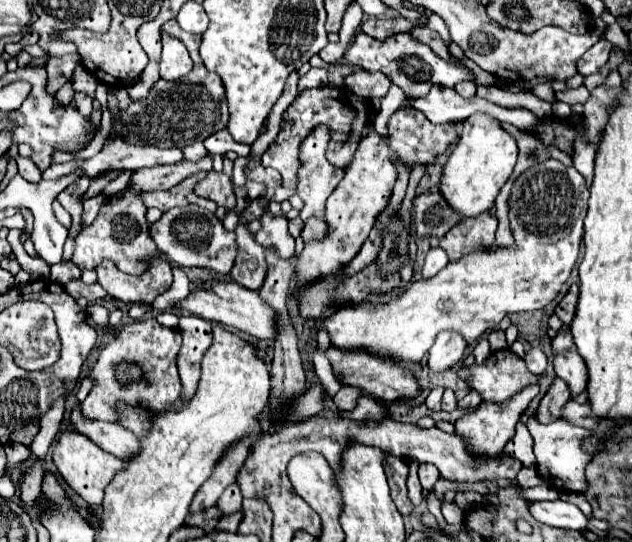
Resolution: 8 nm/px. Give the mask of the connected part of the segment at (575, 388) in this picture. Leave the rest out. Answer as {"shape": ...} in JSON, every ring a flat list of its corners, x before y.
{"shape":[[565,350,565,352,553,352,553,366,555,374,561,376,569,388,571,394,585,392,587,386,587,368,581,356,575,350]]}

